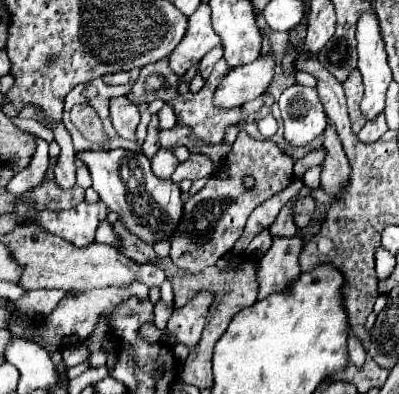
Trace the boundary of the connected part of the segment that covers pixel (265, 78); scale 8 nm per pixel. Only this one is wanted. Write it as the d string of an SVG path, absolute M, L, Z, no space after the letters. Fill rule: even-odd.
M269 50L249 64L233 68L219 84L215 92L215 104L223 108L233 108L247 104L267 90L275 76L275 52Z

